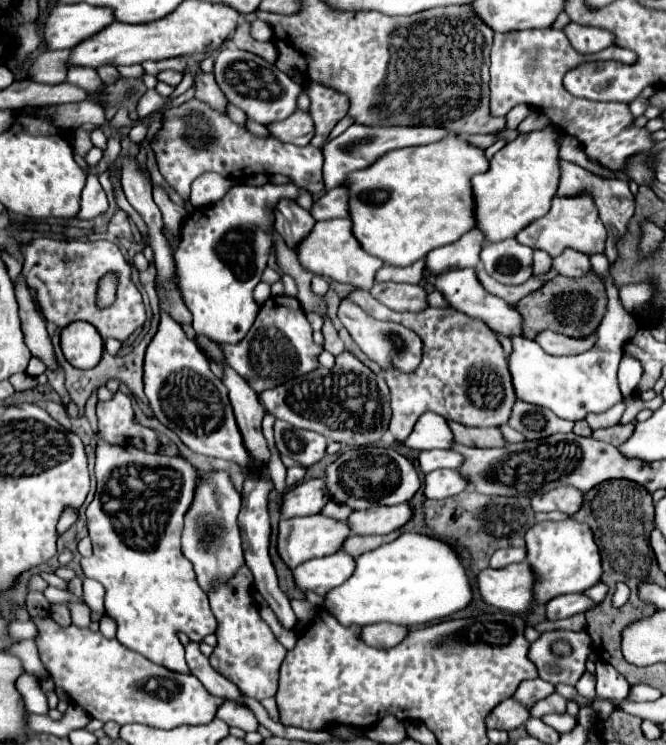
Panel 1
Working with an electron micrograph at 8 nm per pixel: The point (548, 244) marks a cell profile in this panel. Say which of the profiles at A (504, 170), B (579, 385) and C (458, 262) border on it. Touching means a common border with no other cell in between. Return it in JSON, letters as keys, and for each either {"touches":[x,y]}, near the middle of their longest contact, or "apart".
{"A":{"touches":[537,218]},"B":{"touches":[595,252]},"C":"apart"}

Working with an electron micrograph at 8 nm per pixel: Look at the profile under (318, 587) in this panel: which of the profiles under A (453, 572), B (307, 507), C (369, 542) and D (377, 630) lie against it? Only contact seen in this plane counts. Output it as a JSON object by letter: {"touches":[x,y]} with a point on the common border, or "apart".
{"A":{"touches":[345,580]},"B":"apart","C":{"touches":[347,553]},"D":"apart"}

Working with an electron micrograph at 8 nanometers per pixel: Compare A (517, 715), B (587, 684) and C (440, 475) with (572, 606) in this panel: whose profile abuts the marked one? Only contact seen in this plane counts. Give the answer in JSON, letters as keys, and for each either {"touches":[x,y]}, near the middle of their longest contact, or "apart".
{"A":"apart","B":"apart","C":"apart"}

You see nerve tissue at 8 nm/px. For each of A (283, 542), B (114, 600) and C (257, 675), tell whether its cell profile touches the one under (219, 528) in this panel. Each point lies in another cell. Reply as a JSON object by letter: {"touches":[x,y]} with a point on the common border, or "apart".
{"A":"apart","B":{"touches":[180,539]},"C":{"touches":[227,580]}}

